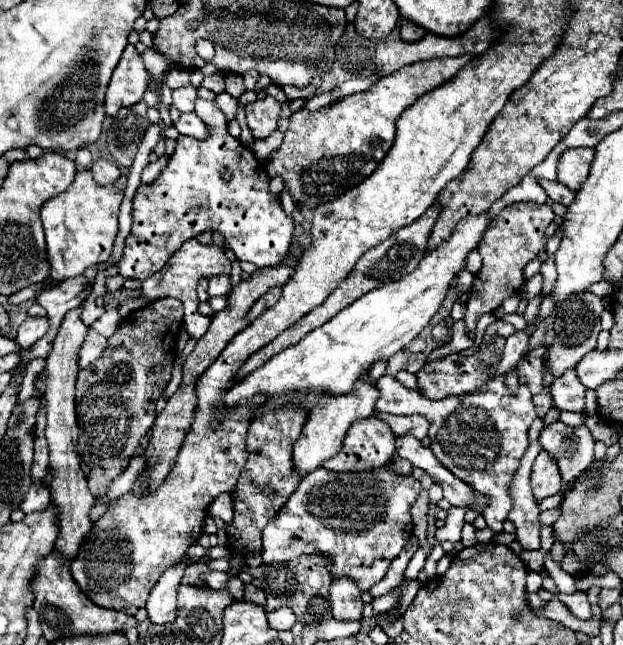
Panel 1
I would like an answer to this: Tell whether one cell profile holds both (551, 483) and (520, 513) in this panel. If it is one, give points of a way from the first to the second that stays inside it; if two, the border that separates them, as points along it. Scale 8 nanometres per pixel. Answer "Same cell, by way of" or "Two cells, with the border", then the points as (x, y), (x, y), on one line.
Two cells, with the border (538, 503), (535, 500), (535, 497), (533, 496), (530, 487), (530, 475), (533, 462), (542, 451)

